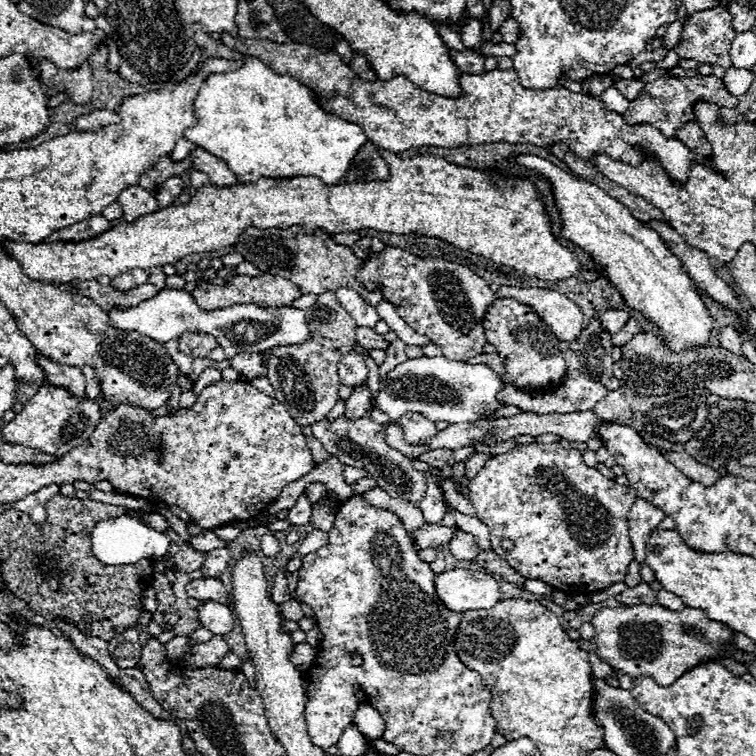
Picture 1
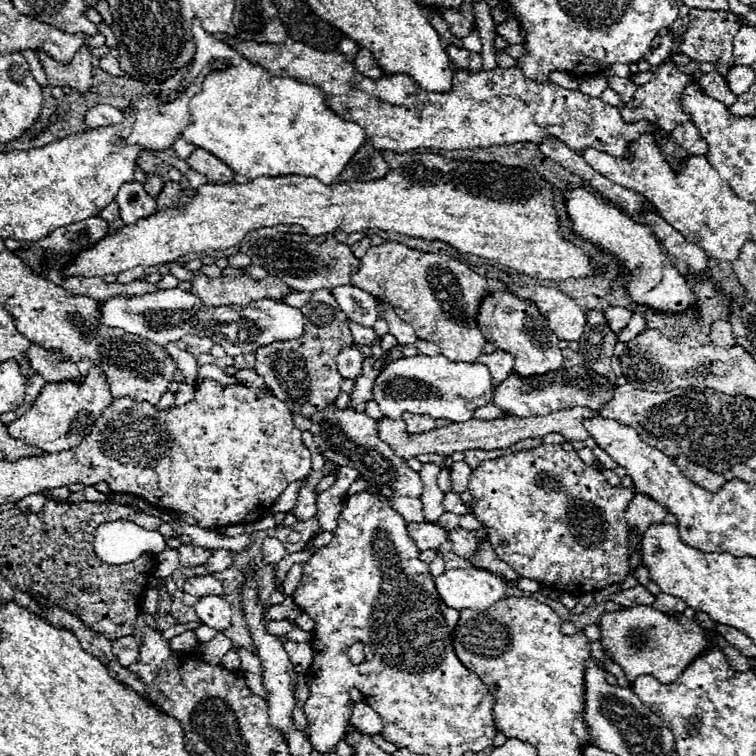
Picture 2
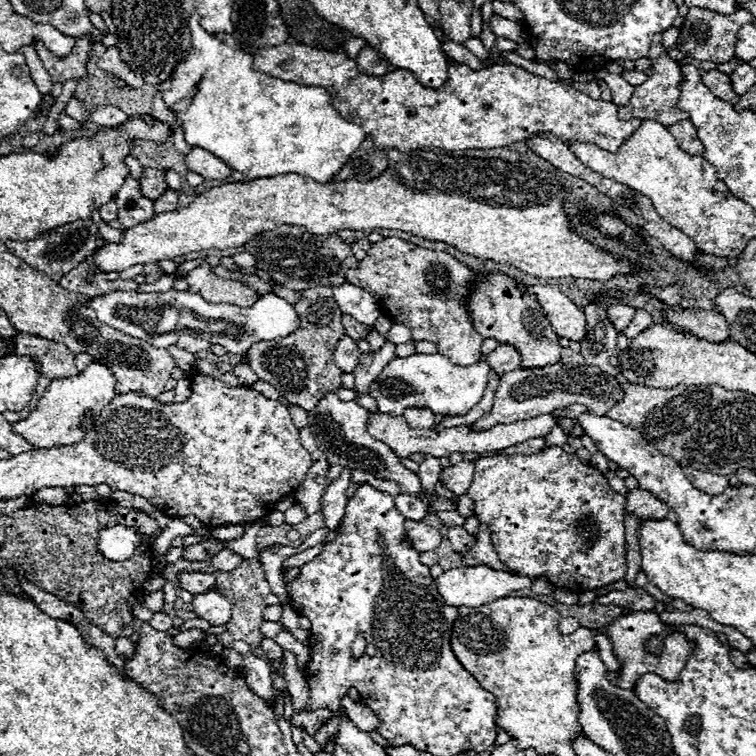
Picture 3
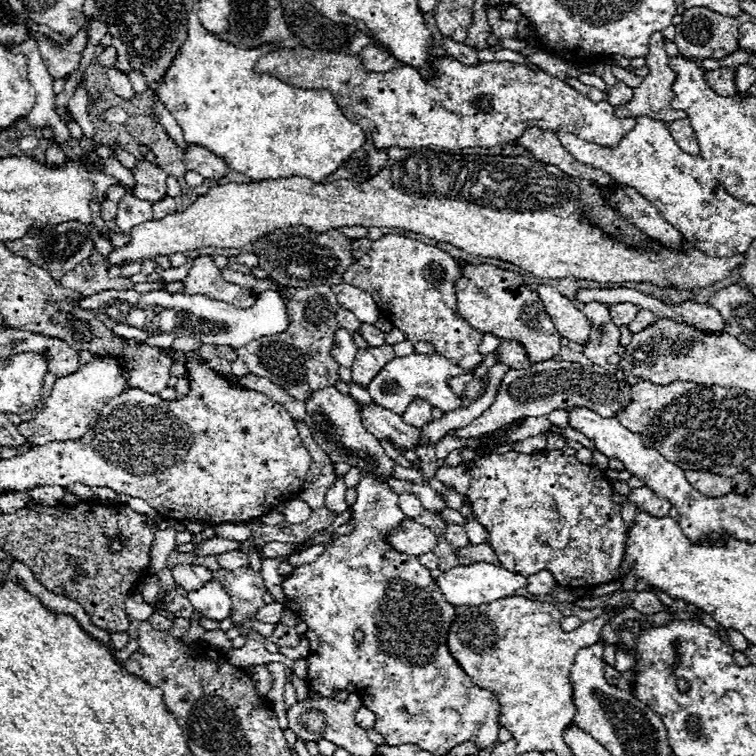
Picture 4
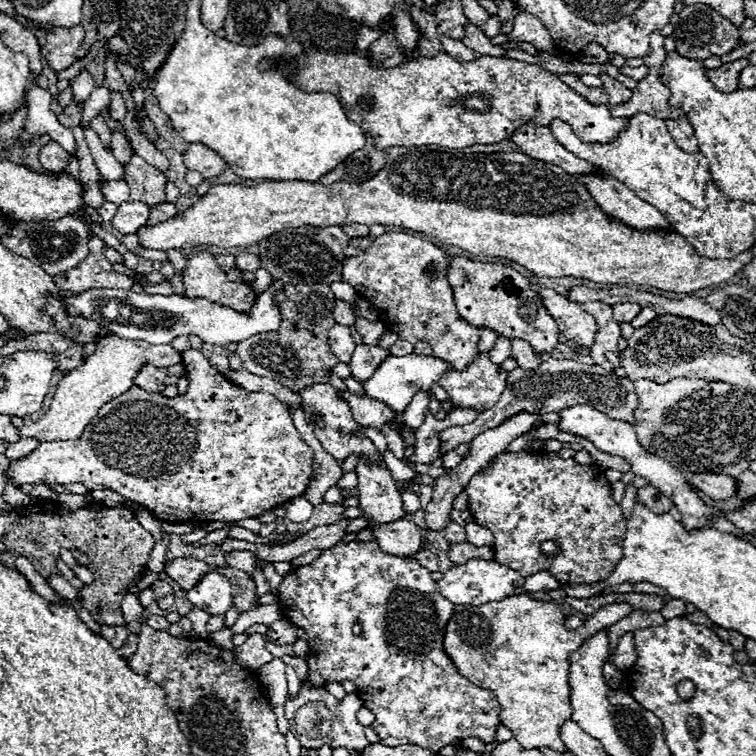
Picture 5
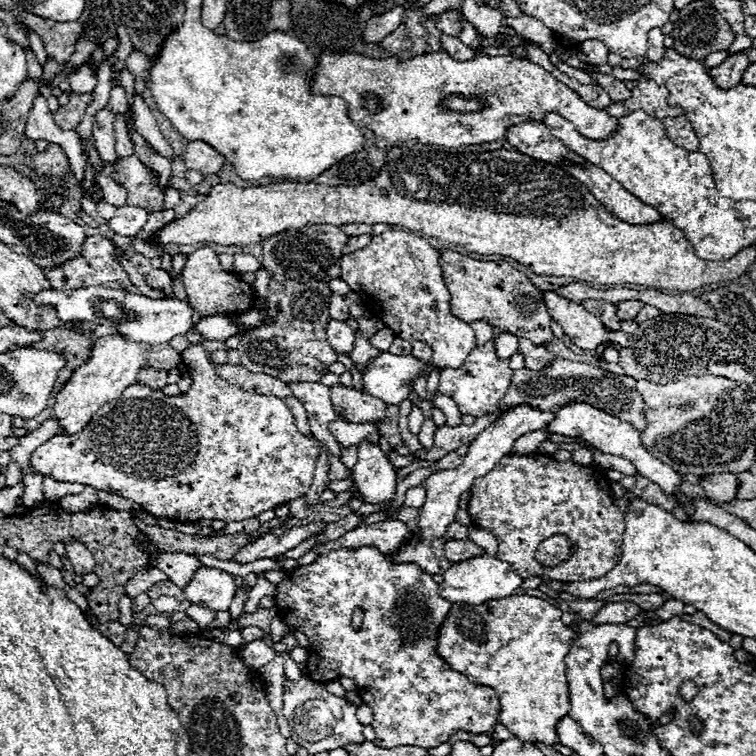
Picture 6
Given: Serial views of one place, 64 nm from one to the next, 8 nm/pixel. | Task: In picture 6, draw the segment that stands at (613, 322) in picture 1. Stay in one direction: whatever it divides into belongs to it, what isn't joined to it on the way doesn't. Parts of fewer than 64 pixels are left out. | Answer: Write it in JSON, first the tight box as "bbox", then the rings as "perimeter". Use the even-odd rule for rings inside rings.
{"bbox":[616,300,644,320],"perimeter":[[[626,300],[626,302],[620,302],[620,304],[616,304],[616,308],[618,308],[616,316],[618,316],[620,320],[632,320],[632,318],[636,318],[636,314],[640,312],[642,306],[644,306],[644,304],[638,302],[638,300]]]}

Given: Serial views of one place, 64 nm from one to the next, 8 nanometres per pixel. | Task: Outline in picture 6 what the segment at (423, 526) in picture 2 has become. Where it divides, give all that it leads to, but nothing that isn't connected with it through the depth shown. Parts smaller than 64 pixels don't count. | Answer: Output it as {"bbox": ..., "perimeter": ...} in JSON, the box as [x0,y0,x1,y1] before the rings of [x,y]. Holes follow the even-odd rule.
{"bbox":[314,520,412,554],"perimeter":[[[384,520],[384,522],[376,522],[372,526],[358,526],[350,532],[346,532],[336,542],[328,542],[324,546],[314,546],[314,552],[324,554],[334,548],[376,546],[384,554],[394,554],[394,552],[398,552],[398,546],[402,546],[410,536],[412,536],[412,530],[404,522]]]}

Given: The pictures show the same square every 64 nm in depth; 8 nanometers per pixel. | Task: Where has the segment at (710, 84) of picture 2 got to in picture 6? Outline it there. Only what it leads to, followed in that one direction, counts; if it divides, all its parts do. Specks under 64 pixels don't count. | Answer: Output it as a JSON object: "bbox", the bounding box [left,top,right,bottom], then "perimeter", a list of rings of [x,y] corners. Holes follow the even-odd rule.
{"bbox":[708,52,750,90],"perimeter":[[[738,52],[738,54],[728,56],[720,66],[709,69],[708,74],[720,88],[728,90],[728,88],[740,84],[742,72],[746,70],[746,66],[750,66],[746,52]]]}

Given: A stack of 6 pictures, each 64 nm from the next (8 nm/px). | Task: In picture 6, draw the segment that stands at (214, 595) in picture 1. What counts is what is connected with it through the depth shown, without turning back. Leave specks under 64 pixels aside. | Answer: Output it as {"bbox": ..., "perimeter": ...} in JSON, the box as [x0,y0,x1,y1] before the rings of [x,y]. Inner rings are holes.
{"bbox":[150,546,202,588],"perimeter":[[[154,546],[150,554],[156,554],[156,552],[158,552],[158,564],[156,566],[170,578],[170,582],[174,582],[180,588],[190,584],[194,572],[202,566],[198,558],[188,556],[188,554],[170,554],[170,552],[162,552]]]}

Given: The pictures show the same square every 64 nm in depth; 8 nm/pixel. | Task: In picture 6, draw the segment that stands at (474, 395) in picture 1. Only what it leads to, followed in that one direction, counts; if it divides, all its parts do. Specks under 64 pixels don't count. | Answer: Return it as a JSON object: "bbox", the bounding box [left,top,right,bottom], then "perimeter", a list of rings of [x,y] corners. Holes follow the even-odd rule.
{"bbox":[364,334,518,406],"perimeter":[[[500,334],[494,344],[498,358],[510,358],[518,350],[516,346],[518,346],[518,338],[510,336],[510,334]],[[382,352],[376,360],[370,362],[364,374],[364,392],[380,398],[386,404],[400,406],[410,396],[414,380],[424,374],[428,378],[428,364],[414,356],[396,356]]]}

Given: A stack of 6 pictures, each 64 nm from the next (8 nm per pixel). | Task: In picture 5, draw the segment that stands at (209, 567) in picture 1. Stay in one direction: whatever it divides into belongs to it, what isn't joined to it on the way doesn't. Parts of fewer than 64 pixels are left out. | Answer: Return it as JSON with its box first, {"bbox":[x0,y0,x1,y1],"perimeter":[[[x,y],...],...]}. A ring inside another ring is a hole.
{"bbox":[224,550,254,572],"perimeter":[[[234,550],[234,552],[228,552],[224,556],[224,566],[228,568],[238,568],[238,570],[246,570],[246,572],[252,572],[254,568],[254,552],[248,552],[248,550]]]}

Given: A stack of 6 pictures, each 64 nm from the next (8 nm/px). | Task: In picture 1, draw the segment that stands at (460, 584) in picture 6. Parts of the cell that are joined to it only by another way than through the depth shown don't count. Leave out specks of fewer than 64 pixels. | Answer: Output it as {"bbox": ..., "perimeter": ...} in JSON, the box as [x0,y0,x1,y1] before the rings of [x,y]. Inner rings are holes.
{"bbox":[436,570,554,612],"perimeter":[[[448,570],[436,576],[436,594],[452,612],[492,608],[500,602],[500,590],[494,578],[476,570]],[[526,580],[524,588],[532,594],[538,594],[538,596],[544,596],[544,594],[552,594],[554,592],[554,586],[542,582],[542,580]]]}

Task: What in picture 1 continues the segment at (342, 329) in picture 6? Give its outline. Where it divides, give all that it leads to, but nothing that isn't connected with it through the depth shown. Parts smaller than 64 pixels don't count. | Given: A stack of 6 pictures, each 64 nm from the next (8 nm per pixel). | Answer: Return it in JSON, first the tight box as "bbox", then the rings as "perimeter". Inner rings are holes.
{"bbox":[338,350,368,388],"perimeter":[[[350,350],[340,362],[338,362],[338,378],[340,378],[340,384],[342,386],[350,386],[350,388],[356,388],[358,384],[366,382],[368,378],[368,368],[364,364],[364,358]]]}

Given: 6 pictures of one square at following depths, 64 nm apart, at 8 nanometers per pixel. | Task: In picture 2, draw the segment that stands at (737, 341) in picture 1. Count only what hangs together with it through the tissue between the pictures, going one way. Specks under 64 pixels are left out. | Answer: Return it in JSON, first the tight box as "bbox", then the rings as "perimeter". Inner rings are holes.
{"bbox":[710,322,736,348],"perimeter":[[[714,322],[712,330],[710,330],[710,340],[716,344],[716,346],[722,346],[722,348],[730,348],[730,346],[736,346],[734,342],[734,334],[732,334],[732,328],[730,328],[730,322]]]}

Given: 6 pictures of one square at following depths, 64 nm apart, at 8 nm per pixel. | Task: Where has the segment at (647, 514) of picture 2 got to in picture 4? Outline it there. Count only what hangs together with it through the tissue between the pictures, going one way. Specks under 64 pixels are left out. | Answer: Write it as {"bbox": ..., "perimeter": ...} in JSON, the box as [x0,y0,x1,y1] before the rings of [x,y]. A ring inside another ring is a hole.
{"bbox":[624,486,672,518],"perimeter":[[[646,486],[632,490],[624,500],[632,502],[638,510],[642,510],[642,512],[646,512],[646,514],[650,514],[650,516],[658,516],[658,518],[666,516],[668,510],[670,510],[670,506],[672,506],[668,500],[658,498],[658,496],[656,496],[650,488],[646,488]]]}

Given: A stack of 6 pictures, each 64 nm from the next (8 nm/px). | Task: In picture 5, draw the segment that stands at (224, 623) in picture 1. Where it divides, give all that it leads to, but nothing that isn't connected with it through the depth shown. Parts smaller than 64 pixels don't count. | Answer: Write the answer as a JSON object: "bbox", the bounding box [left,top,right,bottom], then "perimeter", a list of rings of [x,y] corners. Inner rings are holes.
{"bbox":[186,572,232,616],"perimeter":[[[218,572],[206,574],[198,586],[194,586],[192,590],[186,590],[186,598],[196,608],[202,608],[210,616],[226,614],[232,608],[230,582]]]}

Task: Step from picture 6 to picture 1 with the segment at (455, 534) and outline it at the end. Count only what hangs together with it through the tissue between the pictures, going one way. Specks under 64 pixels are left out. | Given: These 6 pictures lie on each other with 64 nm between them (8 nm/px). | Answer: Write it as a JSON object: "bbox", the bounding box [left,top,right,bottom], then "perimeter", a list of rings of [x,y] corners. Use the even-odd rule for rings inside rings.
{"bbox":[448,530,480,562],"perimeter":[[[458,530],[458,534],[452,538],[452,542],[448,544],[450,552],[458,558],[458,560],[466,560],[466,562],[474,562],[476,556],[480,554],[480,548],[474,540],[472,534],[466,534],[462,530]]]}

